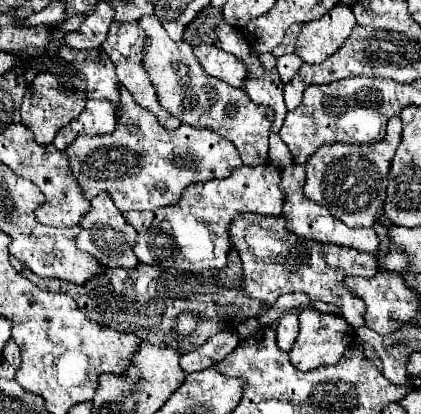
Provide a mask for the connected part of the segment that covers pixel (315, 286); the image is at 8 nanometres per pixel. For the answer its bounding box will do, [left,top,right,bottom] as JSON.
[229,214,379,326]

